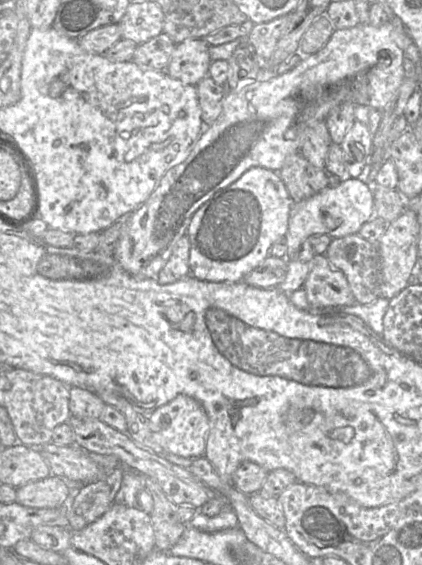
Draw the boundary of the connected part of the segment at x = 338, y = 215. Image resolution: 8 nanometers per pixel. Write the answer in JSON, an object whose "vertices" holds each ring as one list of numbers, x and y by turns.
{"vertices":[[350,177,342,181,337,187,327,187,315,195,295,202,292,205,288,230,284,241,287,245,286,259,295,260,303,242,315,235,328,235,341,238,350,234,357,234,361,226,374,217,374,197,372,189,358,178]]}

